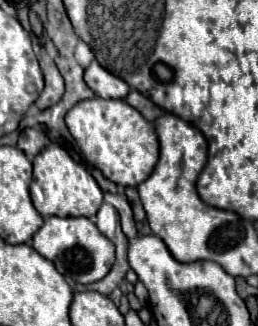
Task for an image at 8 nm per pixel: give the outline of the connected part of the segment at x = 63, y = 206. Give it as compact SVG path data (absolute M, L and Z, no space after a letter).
M58 144L46 146L33 162L33 180L30 196L34 207L44 217L86 216L94 218L102 204L102 190L88 174L84 164L72 160L72 156Z

